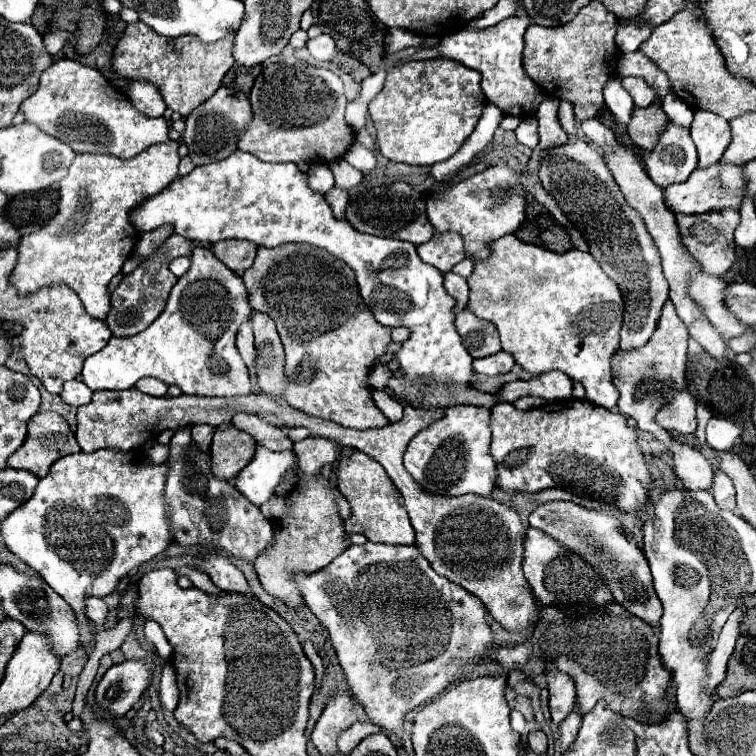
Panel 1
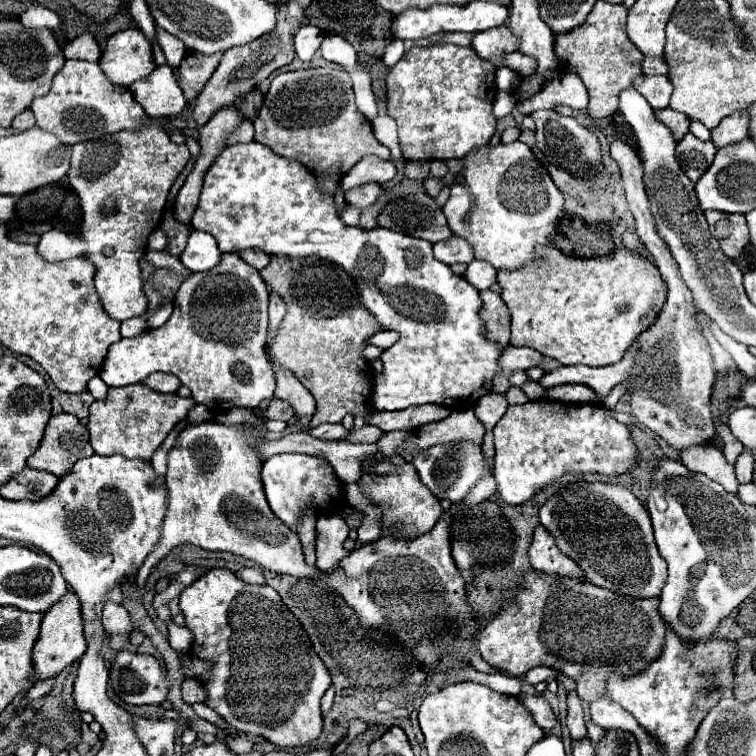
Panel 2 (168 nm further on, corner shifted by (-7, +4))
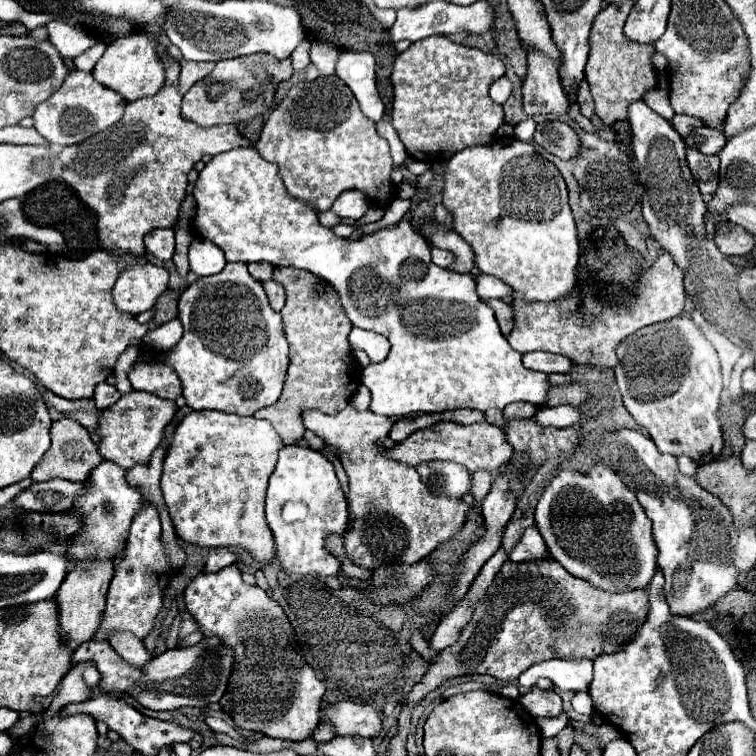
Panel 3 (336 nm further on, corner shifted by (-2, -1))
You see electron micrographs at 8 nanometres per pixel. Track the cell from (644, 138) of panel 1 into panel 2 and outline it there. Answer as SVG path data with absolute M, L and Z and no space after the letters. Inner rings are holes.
M667 107L667 109L655 111L655 117L657 117L663 125L667 125L667 127L671 129L675 141L679 141L679 139L689 131L689 119L687 119L687 115L679 113L679 111L671 111L671 109Z

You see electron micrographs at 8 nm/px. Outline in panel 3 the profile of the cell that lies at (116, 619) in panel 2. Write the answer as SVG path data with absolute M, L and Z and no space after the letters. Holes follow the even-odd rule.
M116 632L110 640L110 646L132 666L136 668L144 668L146 664L150 664L150 660L154 658L142 644L142 640L134 638L128 632Z

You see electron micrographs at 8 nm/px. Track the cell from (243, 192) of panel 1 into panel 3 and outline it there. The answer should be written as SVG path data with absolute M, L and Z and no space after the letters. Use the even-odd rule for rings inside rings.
M236 148L236 150L228 150L224 154L216 154L204 168L202 172L198 174L198 180L194 184L194 198L198 202L198 210L196 210L196 216L192 220L192 228L198 236L214 242L224 254L226 254L226 260L228 262L270 262L272 266L280 268L280 266L294 266L294 268L302 268L302 270L308 270L320 278L324 278L326 282L330 282L334 286L334 290L338 292L340 296L340 302L342 302L342 308L346 310L352 326L358 326L362 330L372 330L376 334L382 334L388 338L390 342L390 354L384 362L380 364L370 364L362 370L362 384L368 386L368 390L372 392L372 404L370 404L370 410L376 412L376 414L382 414L382 416L408 416L412 412L426 412L426 414L432 414L432 412L446 412L446 410L456 410L456 408L474 408L474 410L490 410L490 408L498 408L502 410L504 406L512 404L512 402L530 402L534 406L542 406L548 398L548 392L552 390L552 384L548 382L548 374L542 374L542 372L534 372L534 370L528 370L524 368L522 364L522 354L512 350L512 346L508 344L508 340L502 336L500 332L500 326L496 322L496 316L494 316L494 310L484 304L480 300L480 296L476 294L476 284L474 284L474 276L472 274L460 274L460 272L454 272L454 270L448 270L448 268L440 268L432 262L430 258L430 244L412 228L410 220L408 218L402 218L398 224L394 226L386 226L386 228L378 228L358 240L346 240L346 238L336 238L332 234L330 228L324 228L320 226L318 222L318 214L314 214L314 210L306 204L300 204L298 200L290 198L286 188L284 188L284 182L278 174L278 166L264 160L256 148Z

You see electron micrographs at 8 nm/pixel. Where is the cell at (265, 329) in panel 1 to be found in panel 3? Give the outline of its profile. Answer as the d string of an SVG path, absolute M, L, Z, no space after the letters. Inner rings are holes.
M270 280L270 282L264 282L264 290L268 294L268 300L270 300L270 306L274 310L280 310L284 306L284 300L286 300L286 292L282 288L282 284L278 284L276 280Z

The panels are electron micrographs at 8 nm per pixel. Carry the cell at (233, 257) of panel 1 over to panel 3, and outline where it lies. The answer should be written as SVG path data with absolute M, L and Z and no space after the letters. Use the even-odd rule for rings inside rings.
M256 262L256 264L250 264L248 270L250 270L250 274L252 274L258 282L268 282L268 280L272 280L274 266L272 266L272 264L266 264L266 262Z

